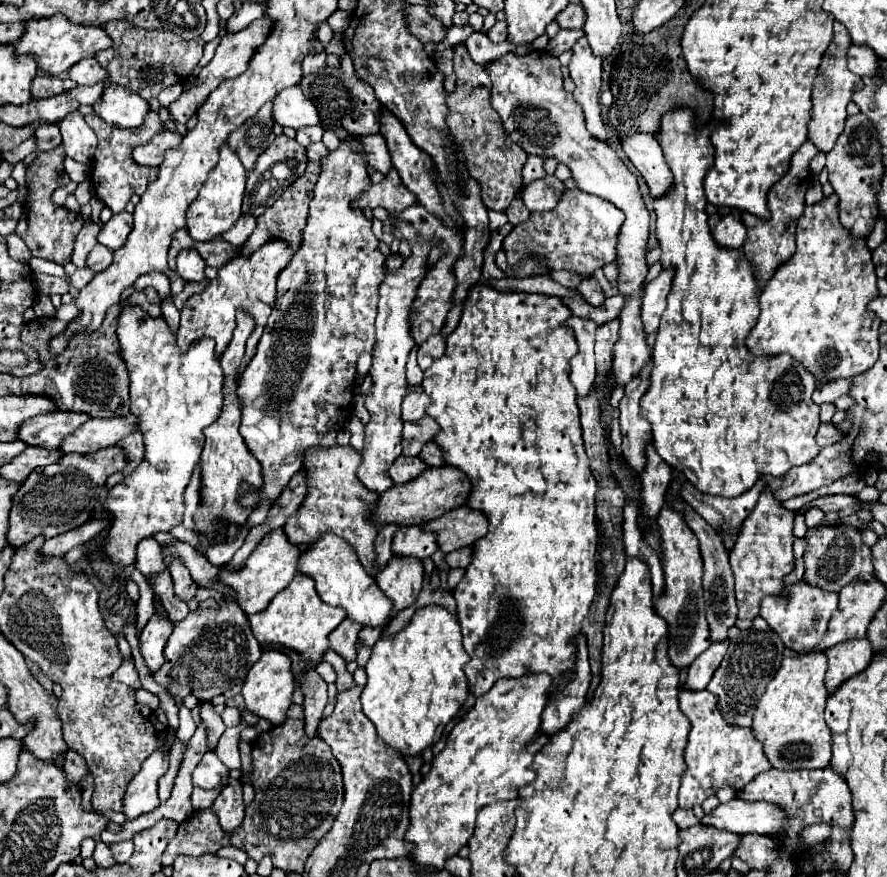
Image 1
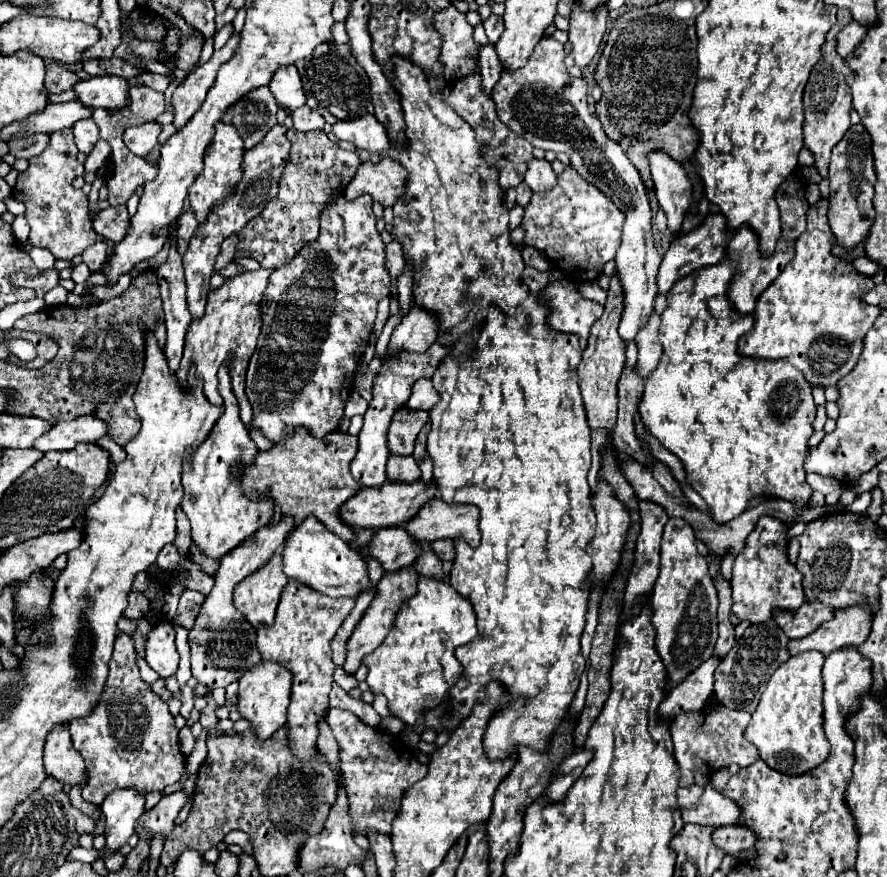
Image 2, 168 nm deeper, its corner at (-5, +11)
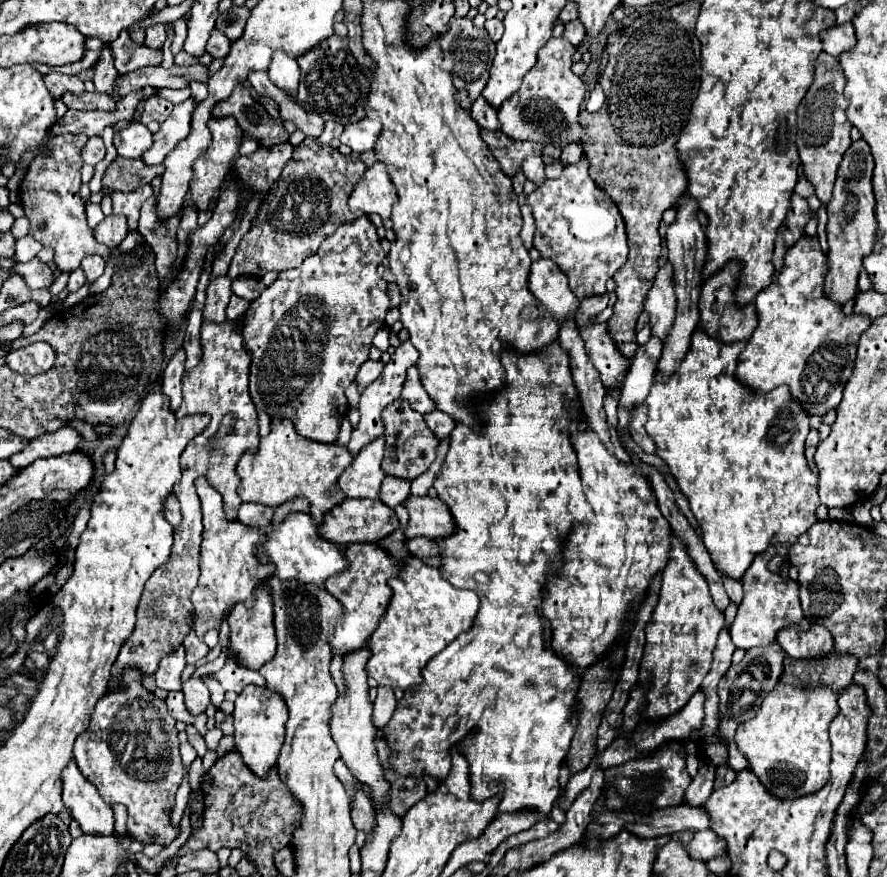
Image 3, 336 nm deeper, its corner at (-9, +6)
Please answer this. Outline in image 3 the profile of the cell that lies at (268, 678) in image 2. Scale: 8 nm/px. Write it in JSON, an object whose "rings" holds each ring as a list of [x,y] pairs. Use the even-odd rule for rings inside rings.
{"rings":[[[246,685],[246,689],[238,695],[236,699],[236,709],[234,709],[234,737],[236,745],[234,749],[240,751],[244,763],[260,777],[266,775],[266,771],[276,763],[282,741],[284,741],[284,731],[286,731],[286,703],[278,693],[270,693],[270,689],[260,687],[260,685]]]}

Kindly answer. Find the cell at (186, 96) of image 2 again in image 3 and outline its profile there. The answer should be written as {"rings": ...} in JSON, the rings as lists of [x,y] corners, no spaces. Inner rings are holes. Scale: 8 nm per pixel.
{"rings":[[[190,97],[184,103],[174,105],[170,117],[160,125],[160,131],[154,135],[154,145],[148,149],[142,159],[148,165],[158,165],[164,161],[164,157],[190,133],[190,121],[192,113],[196,109],[196,101]]]}

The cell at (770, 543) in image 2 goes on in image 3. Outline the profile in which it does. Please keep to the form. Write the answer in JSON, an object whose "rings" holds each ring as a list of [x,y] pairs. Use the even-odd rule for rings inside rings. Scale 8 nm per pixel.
{"rings":[[[758,555],[742,575],[744,597],[738,607],[738,615],[730,627],[730,635],[736,647],[764,647],[774,641],[776,633],[786,625],[802,625],[802,629],[810,627],[810,621],[806,621],[802,607],[798,605],[798,583],[792,579],[784,579],[778,573],[772,573],[768,569],[768,561],[768,555]]]}

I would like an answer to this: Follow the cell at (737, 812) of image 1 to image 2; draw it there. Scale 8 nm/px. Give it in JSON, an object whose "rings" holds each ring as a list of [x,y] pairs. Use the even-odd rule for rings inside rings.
{"rings":[[[706,782],[702,798],[690,806],[682,808],[682,820],[686,824],[700,824],[700,826],[728,826],[738,822],[738,806],[726,796],[722,796],[712,782]]]}

